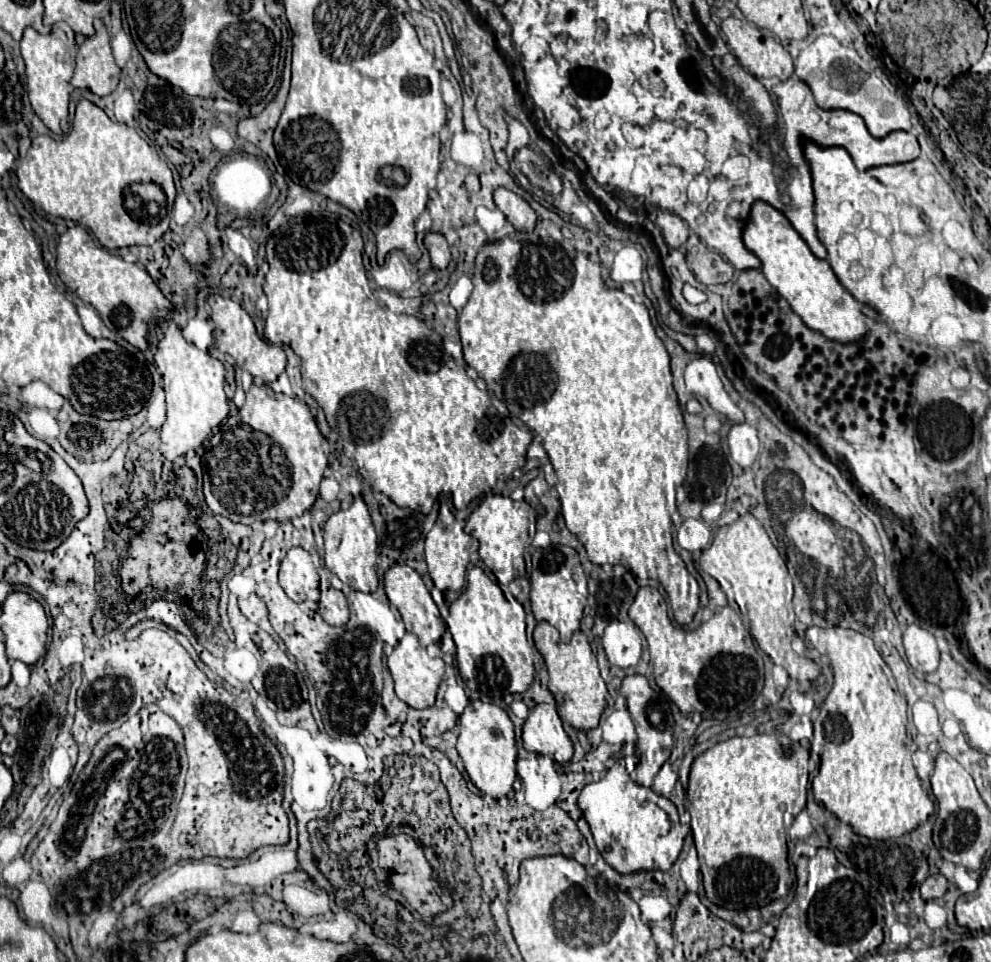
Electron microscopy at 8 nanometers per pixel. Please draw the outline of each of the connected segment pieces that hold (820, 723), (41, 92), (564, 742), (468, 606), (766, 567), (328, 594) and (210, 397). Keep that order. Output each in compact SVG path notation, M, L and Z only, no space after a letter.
M831 628L827 656L831 660L835 682L823 706L819 708L819 716L813 722L815 738L811 748L821 756L819 774L811 782L813 796L841 822L849 824L859 836L871 840L903 836L923 824L929 814L935 811L935 802L923 790L911 762L913 740L907 736L907 700L897 690L889 666L875 650L869 636L849 628Z
M59 22L53 26L53 30L43 36L33 28L27 28L21 38L21 56L25 60L25 75L27 78L27 90L29 100L35 110L35 114L43 120L43 124L55 132L55 134L67 134L69 132L69 94L73 90L71 76L75 70L75 32L65 24Z
M537 704L523 724L523 746L529 752L549 756L565 764L573 756L573 744L561 726L561 718L551 704Z
M525 548L523 554L513 560L515 578L509 584L496 583L479 566L473 566L467 574L469 584L451 604L451 614L447 618L447 628L457 646L457 666L463 682L473 692L479 692L481 700L495 704L501 704L505 694L525 692L535 674L536 647L534 642L528 641L526 613L519 600L521 595L523 599L530 593L528 575L518 572L526 571L524 552Z
M749 512L739 516L733 524L721 526L713 538L713 544L701 554L701 568L711 574L719 584L725 578L735 592L737 602L748 630L759 644L759 648L773 658L775 664L789 670L791 678L801 672L801 658L791 650L787 638L787 608L785 608L785 588L787 588L787 566L777 548L771 544L763 524Z
M331 586L321 588L319 610L321 610L323 620L331 626L345 626L349 620L349 606L345 600L345 594Z
M163 322L161 330L163 338L159 340L155 352L155 362L165 380L167 394L167 422L161 428L161 452L167 460L175 460L189 450L199 448L211 430L227 418L229 404L223 390L225 366L207 352L201 352L197 346L189 344L175 322Z

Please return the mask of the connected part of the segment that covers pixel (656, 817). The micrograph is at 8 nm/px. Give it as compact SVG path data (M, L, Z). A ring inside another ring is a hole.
M634 756L617 760L601 780L587 784L579 794L579 808L583 808L583 816L593 832L597 850L619 874L631 874L637 870L669 870L683 848L675 804L669 798L655 794L651 788L631 782L630 774L637 764L638 758Z

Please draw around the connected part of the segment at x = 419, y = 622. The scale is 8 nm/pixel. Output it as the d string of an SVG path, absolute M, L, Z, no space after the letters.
M395 564L395 566L391 566L385 572L383 582L385 582L385 594L387 594L389 602L399 610L399 614L401 614L401 618L405 622L407 632L413 632L423 646L439 642L443 632L445 632L445 622L441 618L441 614L437 610L437 604L433 602L429 590L425 588L421 576L413 568L409 568L409 566Z

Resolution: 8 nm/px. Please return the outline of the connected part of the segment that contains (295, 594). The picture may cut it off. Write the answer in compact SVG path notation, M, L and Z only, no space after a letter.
M291 548L281 562L279 584L293 602L303 602L309 590L319 588L319 570L311 554L303 548Z

